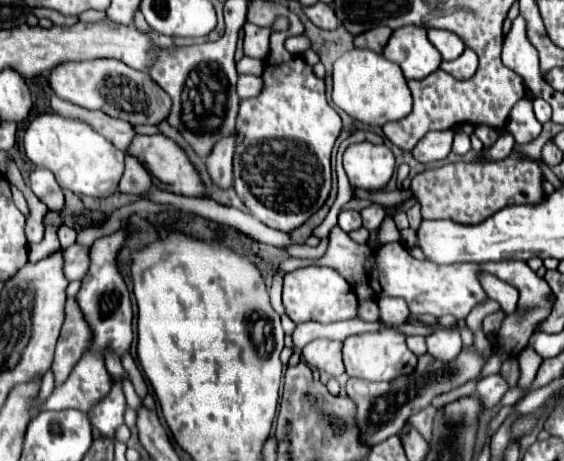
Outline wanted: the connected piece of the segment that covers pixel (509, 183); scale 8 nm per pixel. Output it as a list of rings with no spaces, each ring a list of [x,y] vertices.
[[[518,151],[494,163],[452,163],[428,169],[412,179],[410,189],[422,205],[424,219],[452,219],[466,225],[480,223],[508,205],[538,203],[544,199],[540,167]]]

